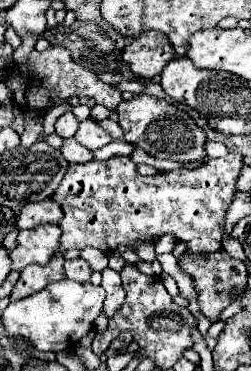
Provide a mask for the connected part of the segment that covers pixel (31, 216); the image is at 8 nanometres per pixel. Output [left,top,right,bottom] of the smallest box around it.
[17,198,63,230]

